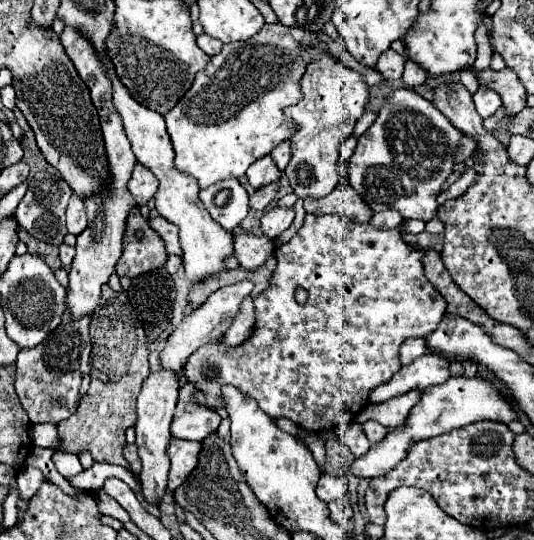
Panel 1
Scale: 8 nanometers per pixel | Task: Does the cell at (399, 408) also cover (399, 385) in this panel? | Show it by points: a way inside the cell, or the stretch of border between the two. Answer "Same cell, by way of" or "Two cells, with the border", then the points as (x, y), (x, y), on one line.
Two cells, with the border (368, 402), (379, 404), (387, 402), (389, 401), (389, 399), (399, 398), (400, 396), (406, 395), (409, 391), (412, 390), (419, 390), (422, 392)

